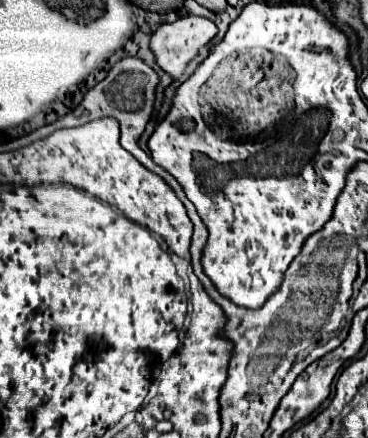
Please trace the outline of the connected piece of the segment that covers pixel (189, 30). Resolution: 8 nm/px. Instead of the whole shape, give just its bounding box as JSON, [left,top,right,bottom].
[149,15,217,79]

